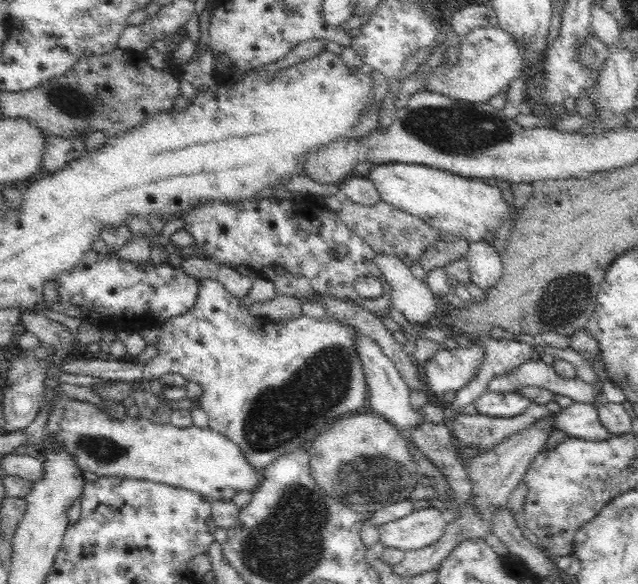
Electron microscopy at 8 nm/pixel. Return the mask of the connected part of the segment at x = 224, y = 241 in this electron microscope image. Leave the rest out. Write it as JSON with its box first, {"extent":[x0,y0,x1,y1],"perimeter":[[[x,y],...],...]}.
{"extent":[184,193,392,318],"perimeter":[[[276,193],[270,198],[243,198],[243,201],[233,203],[213,203],[197,206],[184,218],[184,229],[191,233],[195,243],[203,254],[211,256],[220,265],[235,264],[245,266],[256,274],[273,281],[275,290],[279,295],[297,297],[301,302],[318,302],[319,299],[349,299],[353,305],[359,305],[375,316],[382,318],[388,313],[389,305],[392,304],[392,288],[384,286],[381,296],[367,299],[360,296],[353,282],[360,276],[377,276],[384,283],[382,272],[377,268],[375,259],[376,252],[363,240],[353,234],[339,219],[338,213],[331,211],[324,204],[319,204],[317,196],[306,197],[297,200],[283,193]]]}

